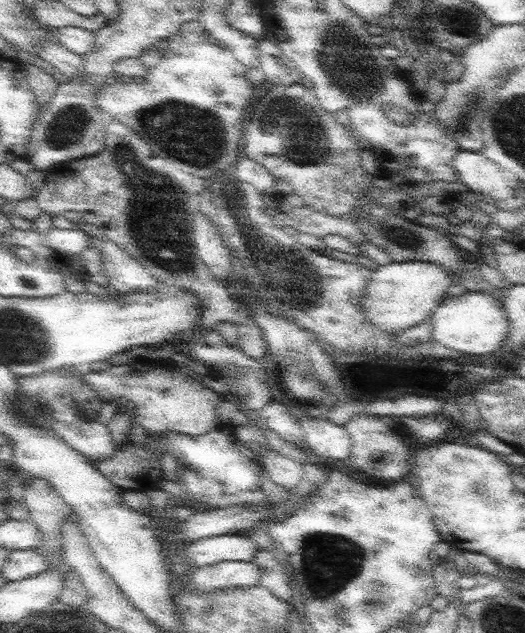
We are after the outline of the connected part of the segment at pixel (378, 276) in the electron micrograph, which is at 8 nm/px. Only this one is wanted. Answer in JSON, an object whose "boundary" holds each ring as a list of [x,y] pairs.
{"boundary":[[[411,261],[409,263],[392,262],[379,266],[371,281],[366,284],[362,297],[362,314],[374,325],[392,334],[403,332],[417,323],[428,321],[435,308],[443,301],[447,289],[456,283],[452,273],[445,267]]]}

